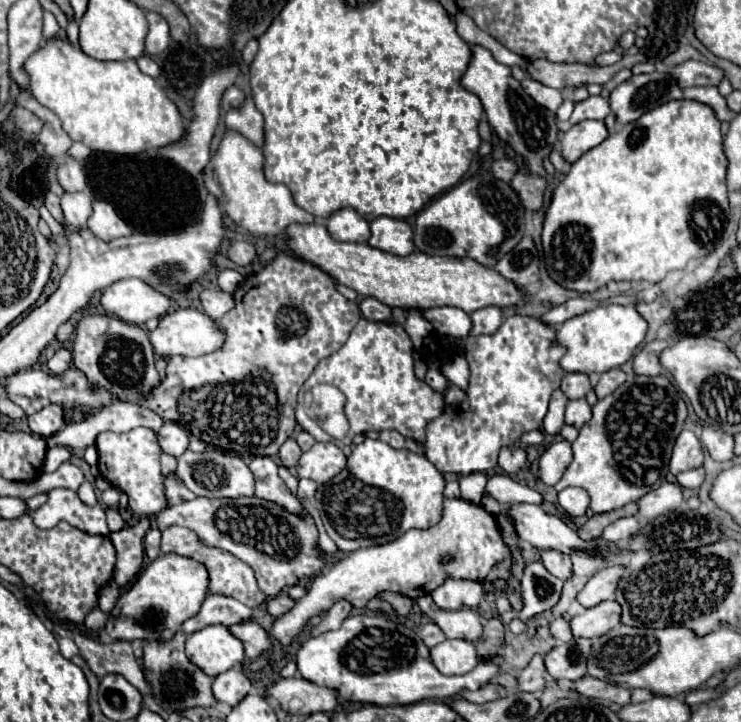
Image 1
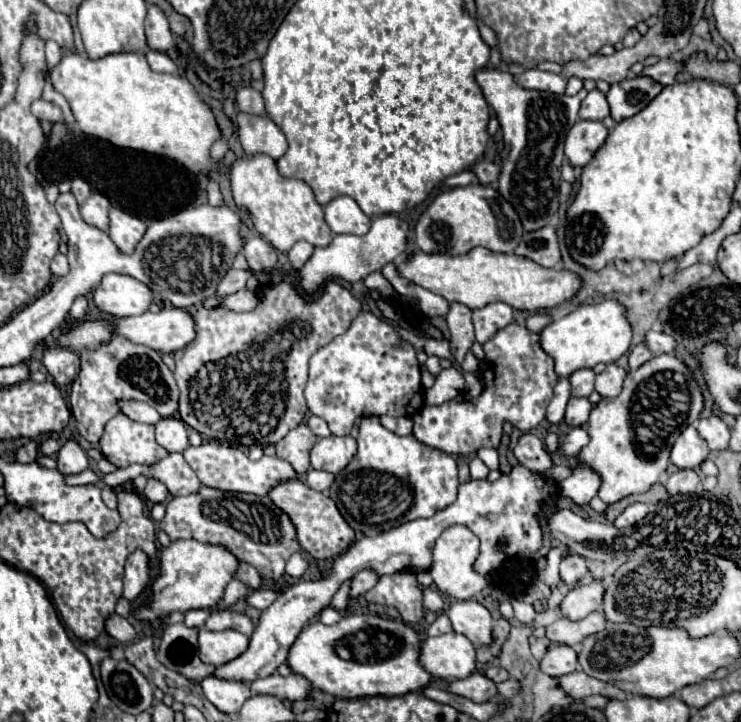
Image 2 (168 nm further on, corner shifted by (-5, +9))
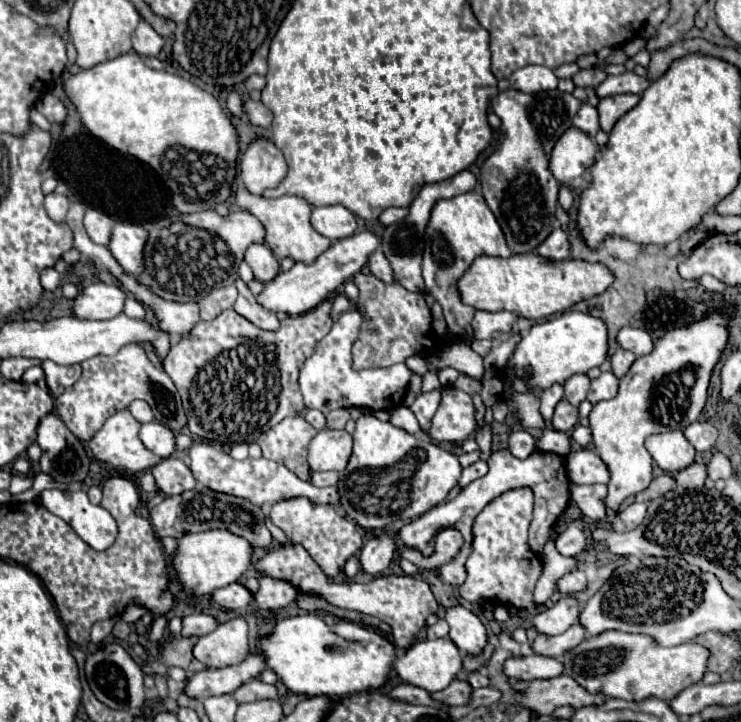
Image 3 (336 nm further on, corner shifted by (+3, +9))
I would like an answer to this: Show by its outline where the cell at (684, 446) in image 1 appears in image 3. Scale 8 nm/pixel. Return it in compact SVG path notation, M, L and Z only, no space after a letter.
M680 429L648 437L646 447L652 459L658 463L658 467L664 471L686 469L694 463L696 457L696 449L692 449L690 441L684 437Z

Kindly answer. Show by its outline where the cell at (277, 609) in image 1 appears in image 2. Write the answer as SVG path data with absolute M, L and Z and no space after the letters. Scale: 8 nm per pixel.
M258 589L258 591L250 591L248 595L246 595L246 603L250 605L250 607L254 607L254 609L260 609L260 611L264 611L264 609L268 609L270 605L272 605L272 601L278 597L278 593L274 591L274 589Z

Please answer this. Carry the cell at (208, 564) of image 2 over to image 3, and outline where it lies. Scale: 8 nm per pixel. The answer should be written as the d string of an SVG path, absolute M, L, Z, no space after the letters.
M204 531L204 533L186 533L178 539L178 547L172 555L172 569L182 585L192 593L192 599L198 603L204 597L212 597L216 589L222 589L242 577L242 573L250 567L252 559L252 545L230 533L230 531Z

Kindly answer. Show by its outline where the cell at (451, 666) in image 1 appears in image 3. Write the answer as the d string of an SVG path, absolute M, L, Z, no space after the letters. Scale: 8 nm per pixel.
M450 637L434 639L434 641L430 641L430 639L418 641L402 657L398 657L394 661L394 671L402 681L416 685L416 687L422 687L428 693L434 693L434 691L448 687L460 669L462 669L462 655Z

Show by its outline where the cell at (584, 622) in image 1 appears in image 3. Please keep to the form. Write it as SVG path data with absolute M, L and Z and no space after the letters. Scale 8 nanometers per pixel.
M576 623L572 625L568 631L556 635L556 637L548 637L544 633L540 633L534 643L532 643L532 649L538 653L538 655L546 655L546 657L560 657L564 655L566 651L574 649L586 635L586 629Z

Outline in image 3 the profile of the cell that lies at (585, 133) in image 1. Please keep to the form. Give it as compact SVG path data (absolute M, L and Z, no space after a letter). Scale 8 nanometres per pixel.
M572 127L560 137L560 141L556 141L550 157L550 171L560 185L570 185L572 179L584 175L592 165L596 151L596 141Z

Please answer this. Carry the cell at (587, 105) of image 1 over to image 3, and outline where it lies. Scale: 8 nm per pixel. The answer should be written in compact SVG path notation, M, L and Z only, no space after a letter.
M582 103L580 109L578 109L578 113L576 113L574 127L582 129L582 131L588 133L590 137L594 137L596 131L600 129L600 125L598 125L598 109L592 107L590 103Z

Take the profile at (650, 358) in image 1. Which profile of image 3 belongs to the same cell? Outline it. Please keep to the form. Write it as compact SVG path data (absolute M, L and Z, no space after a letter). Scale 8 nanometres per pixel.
M618 349L614 355L612 355L612 373L616 377L624 377L626 371L630 369L630 365L636 361L636 355L632 351L626 351L626 349Z

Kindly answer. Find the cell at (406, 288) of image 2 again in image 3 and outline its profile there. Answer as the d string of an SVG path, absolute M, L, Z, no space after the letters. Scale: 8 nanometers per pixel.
M380 249L370 257L368 267L372 271L374 277L378 277L384 283L396 283L396 277L392 273L392 265L388 265L388 259L384 257L384 253L380 253Z

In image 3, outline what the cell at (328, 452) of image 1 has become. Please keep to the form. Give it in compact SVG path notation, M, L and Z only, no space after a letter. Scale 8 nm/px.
M338 429L320 431L308 445L312 471L344 471L352 453L352 435Z

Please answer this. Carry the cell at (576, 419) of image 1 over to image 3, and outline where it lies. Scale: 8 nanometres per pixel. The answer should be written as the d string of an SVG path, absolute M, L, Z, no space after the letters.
M562 399L556 405L554 417L552 417L552 425L556 431L570 431L574 425L578 423L578 407L568 403L566 399Z

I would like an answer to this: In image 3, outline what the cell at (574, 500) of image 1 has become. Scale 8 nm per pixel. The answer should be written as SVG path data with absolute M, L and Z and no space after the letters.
M576 449L568 455L566 461L568 479L574 485L594 485L594 483L608 483L610 473L602 459L590 449Z

